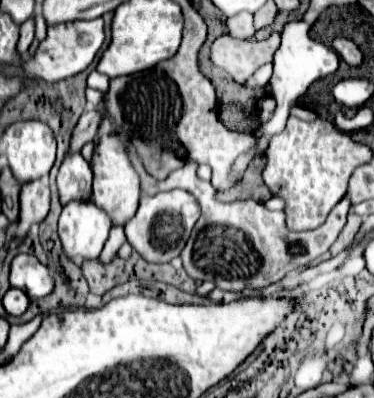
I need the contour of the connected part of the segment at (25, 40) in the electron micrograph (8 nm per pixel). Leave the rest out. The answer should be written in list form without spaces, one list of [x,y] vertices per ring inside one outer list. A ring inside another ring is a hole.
[[[28,19],[26,23],[22,23],[22,25],[20,25],[20,41],[18,41],[18,47],[16,47],[20,57],[26,57],[26,53],[28,53],[28,47],[30,47],[32,39],[34,39],[34,21],[32,21],[32,19]]]

